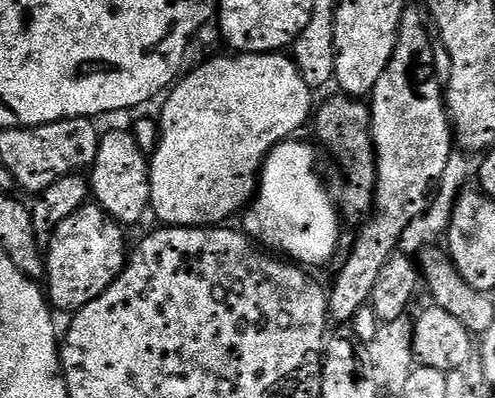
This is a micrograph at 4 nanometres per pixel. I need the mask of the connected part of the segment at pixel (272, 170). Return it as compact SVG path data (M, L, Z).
M297 141L280 142L265 157L257 193L243 214L243 230L254 243L302 267L314 268L313 266L323 265L336 252L337 241L341 238L342 219L338 207L335 202L333 207L333 202L317 175L316 152L307 143Z

